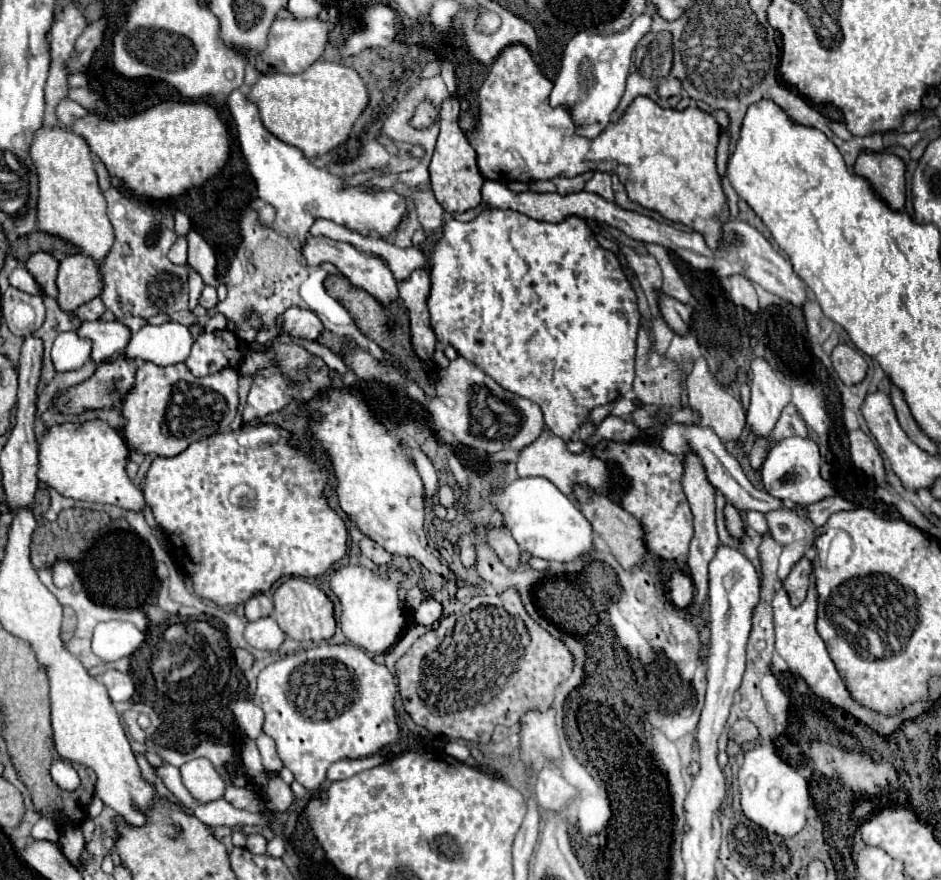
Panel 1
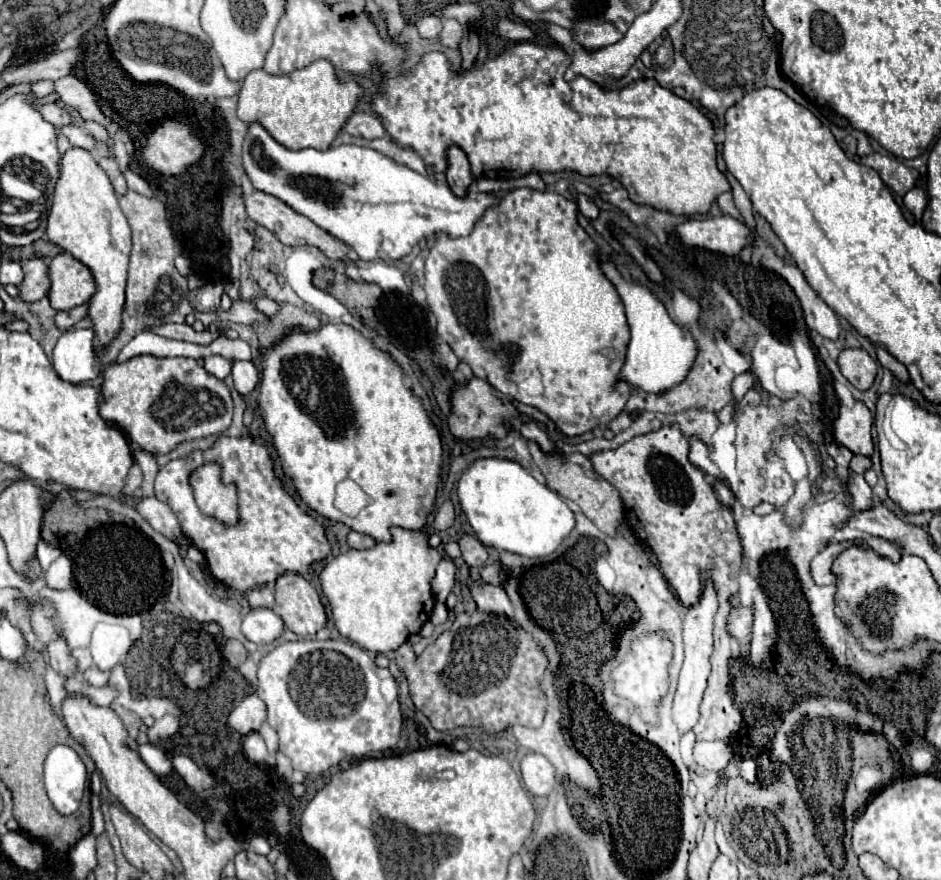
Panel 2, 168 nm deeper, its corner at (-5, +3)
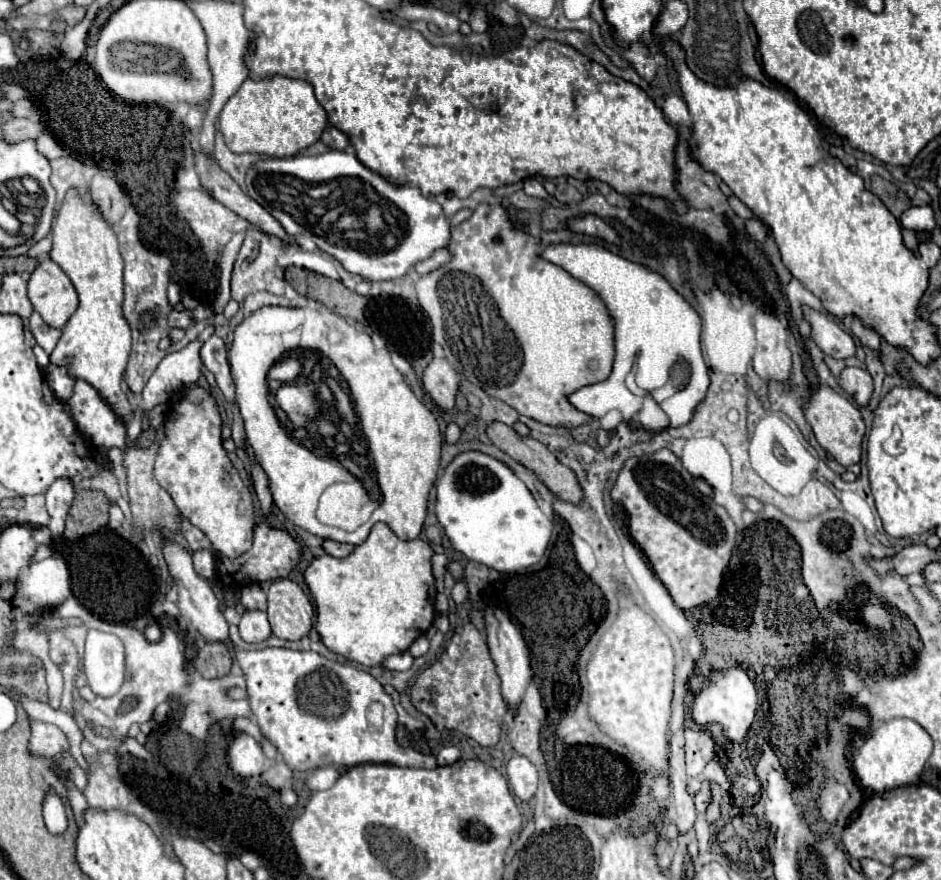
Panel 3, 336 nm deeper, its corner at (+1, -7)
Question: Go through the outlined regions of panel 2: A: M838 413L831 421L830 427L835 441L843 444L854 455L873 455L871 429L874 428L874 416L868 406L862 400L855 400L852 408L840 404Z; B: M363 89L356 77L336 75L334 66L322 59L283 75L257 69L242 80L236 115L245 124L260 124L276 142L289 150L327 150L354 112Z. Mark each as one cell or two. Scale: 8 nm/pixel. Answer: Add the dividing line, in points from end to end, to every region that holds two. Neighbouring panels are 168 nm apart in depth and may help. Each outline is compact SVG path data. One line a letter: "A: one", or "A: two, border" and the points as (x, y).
A: one
B: one

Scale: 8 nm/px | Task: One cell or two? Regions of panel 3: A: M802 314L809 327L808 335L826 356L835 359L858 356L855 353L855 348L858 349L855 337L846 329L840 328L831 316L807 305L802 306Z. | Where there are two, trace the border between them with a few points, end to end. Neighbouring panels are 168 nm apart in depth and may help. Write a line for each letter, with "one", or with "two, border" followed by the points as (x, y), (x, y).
A: one

